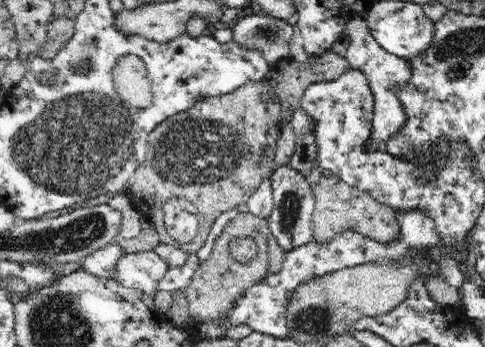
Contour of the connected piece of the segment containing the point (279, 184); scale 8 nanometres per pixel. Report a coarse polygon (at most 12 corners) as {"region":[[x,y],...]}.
{"region":[[290,165],[272,175],[266,217],[288,251],[314,241],[314,198]]}

